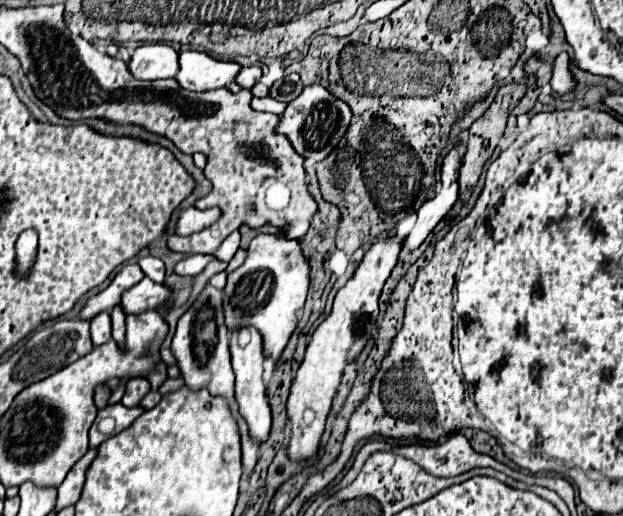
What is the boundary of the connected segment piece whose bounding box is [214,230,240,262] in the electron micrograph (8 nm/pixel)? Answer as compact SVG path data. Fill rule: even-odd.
M240 230L232 232L232 234L222 242L222 244L220 244L220 248L214 252L214 256L216 256L218 260L230 262L230 260L232 260L232 256L236 254L238 246L240 246Z

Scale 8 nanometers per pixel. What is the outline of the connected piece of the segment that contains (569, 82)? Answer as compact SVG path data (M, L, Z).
M566 52L558 54L556 60L554 60L554 74L552 74L550 86L558 94L568 94L578 86L576 78L574 78L574 74L570 70L570 56Z

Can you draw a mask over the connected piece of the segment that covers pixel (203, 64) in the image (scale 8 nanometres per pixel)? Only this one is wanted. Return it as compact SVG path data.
M180 52L180 72L176 76L178 84L190 92L204 92L228 86L242 70L236 62L214 60L204 52Z

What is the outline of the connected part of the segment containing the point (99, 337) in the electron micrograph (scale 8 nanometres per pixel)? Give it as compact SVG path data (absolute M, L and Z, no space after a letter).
M100 312L98 316L92 318L92 342L94 346L100 346L112 338L112 326L110 326L110 314Z

